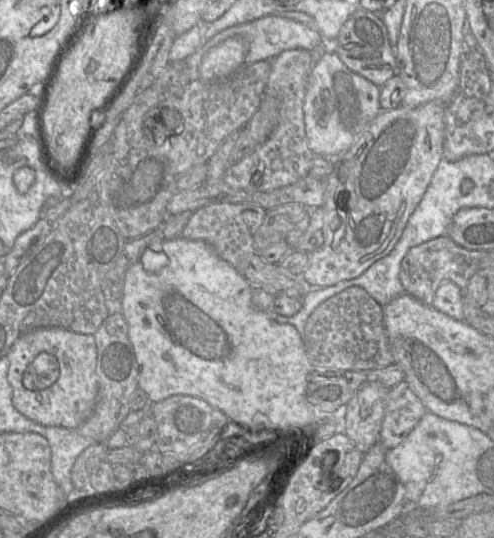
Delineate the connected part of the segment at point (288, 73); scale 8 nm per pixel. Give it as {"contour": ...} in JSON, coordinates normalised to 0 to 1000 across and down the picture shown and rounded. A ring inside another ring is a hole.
{"contour":[[[611,89],[579,93],[549,112],[549,132],[534,178],[563,182],[563,229],[528,271],[462,312],[451,336],[470,351],[543,357],[591,344],[626,325],[638,286],[623,271],[613,197],[623,141],[632,128],[630,113],[628,95]],[[516,322],[530,325],[520,342],[512,331]]]}

